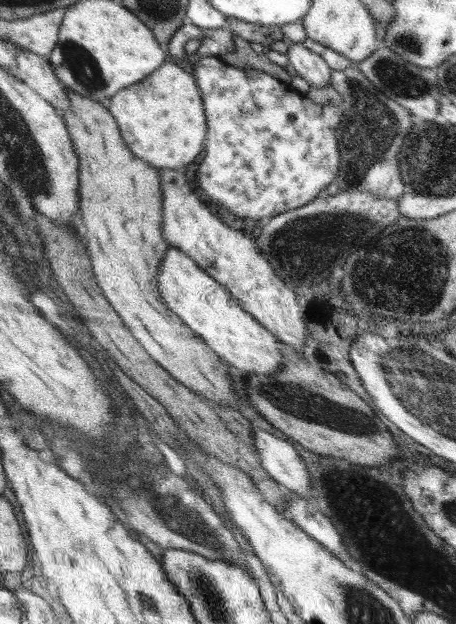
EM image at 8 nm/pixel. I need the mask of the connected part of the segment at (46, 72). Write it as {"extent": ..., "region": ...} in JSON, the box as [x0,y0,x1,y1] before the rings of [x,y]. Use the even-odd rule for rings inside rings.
{"extent":[16,46,71,115],"region":[[[16,46],[18,72],[16,78],[28,84],[41,98],[44,98],[59,115],[71,110],[66,87],[55,77],[48,59],[26,48]]]}

